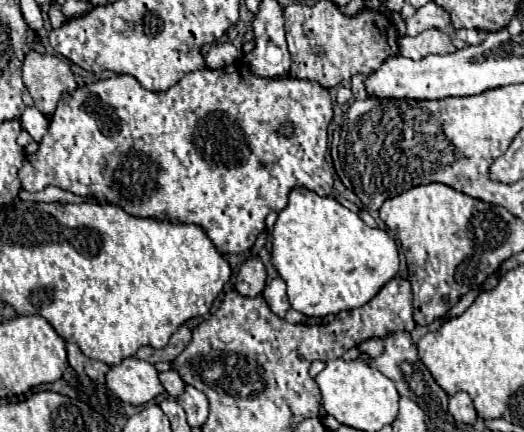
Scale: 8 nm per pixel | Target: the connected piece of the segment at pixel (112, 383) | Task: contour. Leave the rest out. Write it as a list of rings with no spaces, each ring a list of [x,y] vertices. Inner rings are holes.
[[[124,358],[120,364],[110,366],[106,386],[122,402],[130,402],[134,406],[150,402],[164,392],[156,368],[138,358]]]

